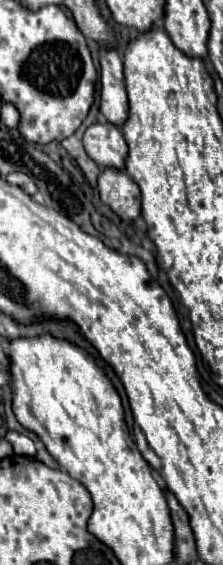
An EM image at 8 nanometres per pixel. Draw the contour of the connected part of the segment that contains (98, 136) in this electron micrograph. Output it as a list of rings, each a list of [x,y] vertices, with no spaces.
[[[96,122],[84,132],[84,148],[100,168],[124,170],[128,144],[122,130],[108,122]]]

